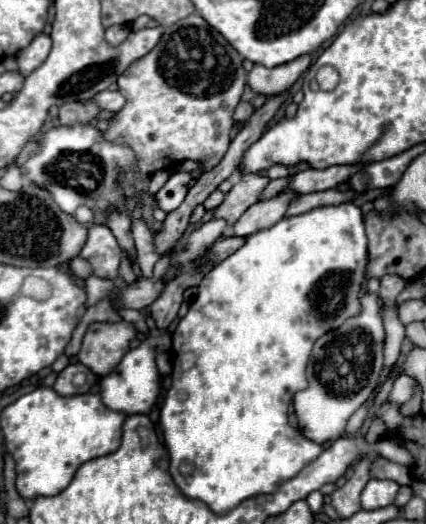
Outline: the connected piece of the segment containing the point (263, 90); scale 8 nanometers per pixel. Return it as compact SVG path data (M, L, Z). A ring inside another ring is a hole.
M309 53L297 57L289 63L271 67L271 69L267 69L263 65L253 65L253 69L249 71L247 83L255 93L275 95L275 93L287 91L309 65L311 65L311 55Z

